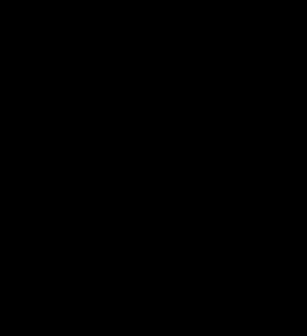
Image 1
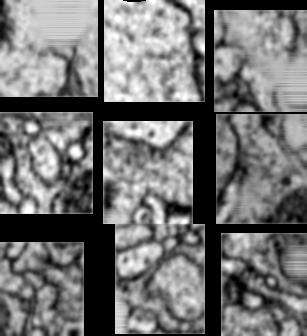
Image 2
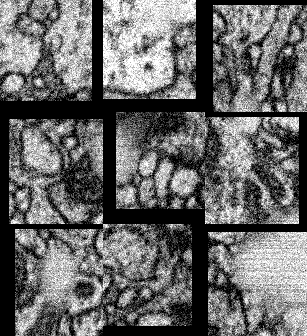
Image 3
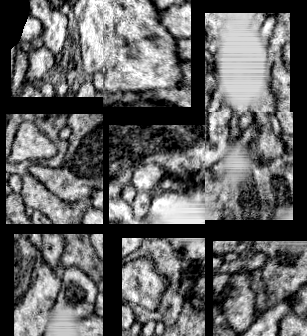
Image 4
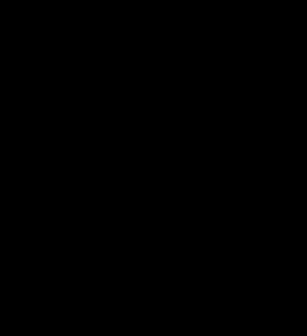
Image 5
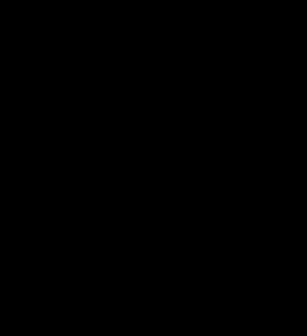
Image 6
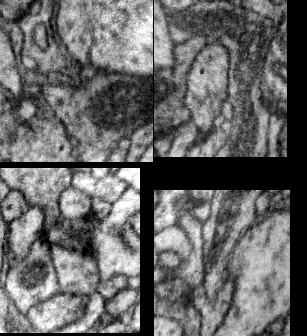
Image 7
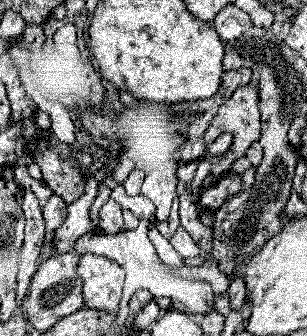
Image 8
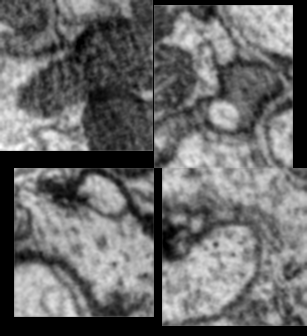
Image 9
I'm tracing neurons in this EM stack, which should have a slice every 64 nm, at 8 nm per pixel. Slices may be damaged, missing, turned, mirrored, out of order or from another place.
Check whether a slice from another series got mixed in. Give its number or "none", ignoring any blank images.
9

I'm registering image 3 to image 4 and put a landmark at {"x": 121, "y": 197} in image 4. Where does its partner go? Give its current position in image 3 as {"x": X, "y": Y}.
{"x": 130, "y": 183}

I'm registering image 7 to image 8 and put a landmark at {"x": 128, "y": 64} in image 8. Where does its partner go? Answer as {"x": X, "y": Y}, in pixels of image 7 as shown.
{"x": 94, "y": 41}

